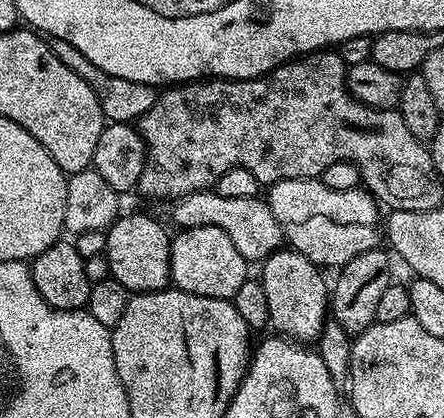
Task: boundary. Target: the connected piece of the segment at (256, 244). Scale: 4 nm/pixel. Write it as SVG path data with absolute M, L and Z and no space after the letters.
M214 190L194 192L174 201L171 212L173 219L179 223L180 229L200 228L201 226L217 226L217 230L225 230L233 246L237 246L245 259L249 262L262 262L268 256L284 247L285 237L277 218L273 218L273 210L266 199L253 198L221 198Z

